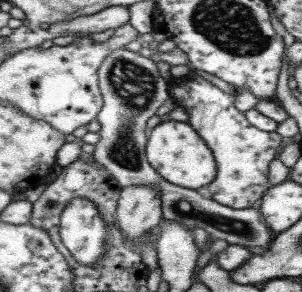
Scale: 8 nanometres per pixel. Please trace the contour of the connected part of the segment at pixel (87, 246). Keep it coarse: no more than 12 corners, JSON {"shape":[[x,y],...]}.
{"shape":[[89,198],[60,216],[63,245],[95,266],[106,250],[107,220]]}

